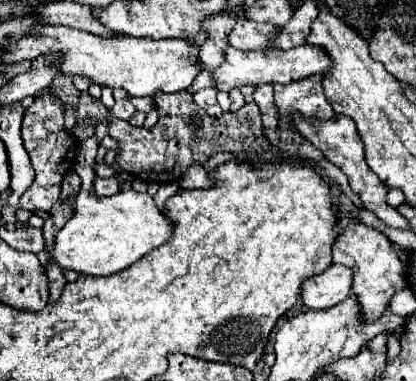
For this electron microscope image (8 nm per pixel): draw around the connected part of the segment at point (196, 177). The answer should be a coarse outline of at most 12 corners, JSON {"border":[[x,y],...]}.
{"border":[[192,164],[180,178],[184,190],[212,188],[214,180],[202,164]]}

